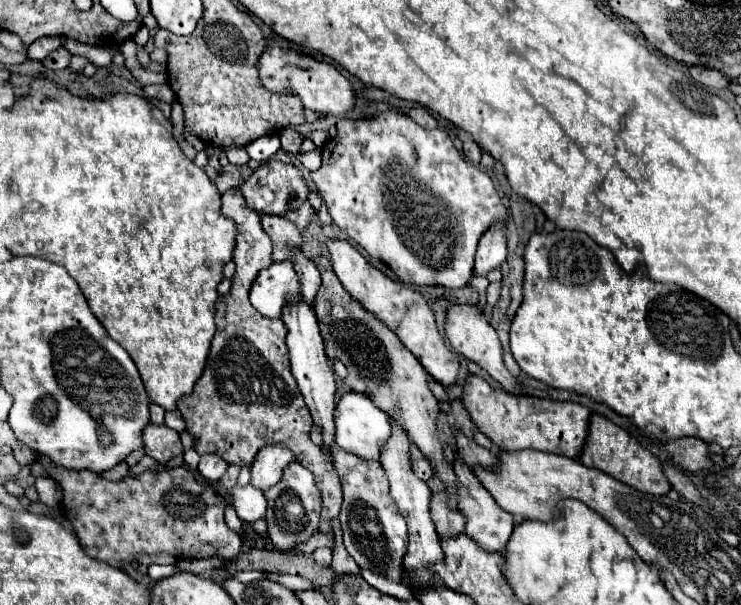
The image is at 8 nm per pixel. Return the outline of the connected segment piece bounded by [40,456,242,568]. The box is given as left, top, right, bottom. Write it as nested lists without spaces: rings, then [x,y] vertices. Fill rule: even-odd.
[[[40,458],[44,466],[50,466],[48,474],[54,478],[62,490],[64,490],[64,514],[72,522],[78,540],[84,548],[84,552],[96,560],[104,560],[116,568],[124,568],[134,560],[134,554],[170,554],[174,558],[236,558],[242,548],[242,538],[234,530],[230,530],[224,522],[224,508],[222,508],[222,496],[216,494],[214,488],[204,486],[196,482],[194,474],[180,466],[178,468],[178,488],[172,482],[172,476],[168,470],[164,472],[142,472],[140,476],[126,476],[124,480],[110,482],[100,478],[94,472],[78,472],[78,470],[66,470],[60,466],[54,466],[48,458]]]

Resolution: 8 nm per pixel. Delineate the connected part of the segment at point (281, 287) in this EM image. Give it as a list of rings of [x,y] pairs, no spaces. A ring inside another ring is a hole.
[[[272,262],[260,270],[250,288],[252,306],[268,318],[278,318],[288,298],[300,292],[300,282],[292,262]]]

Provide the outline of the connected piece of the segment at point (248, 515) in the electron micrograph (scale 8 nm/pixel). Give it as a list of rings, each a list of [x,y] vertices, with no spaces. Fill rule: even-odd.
[[[234,486],[232,488],[232,500],[234,500],[234,510],[238,512],[240,520],[254,522],[264,518],[266,514],[266,498],[264,492],[254,488],[254,486]]]

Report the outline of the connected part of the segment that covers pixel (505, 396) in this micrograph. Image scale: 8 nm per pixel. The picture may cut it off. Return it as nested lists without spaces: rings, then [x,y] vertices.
[[[476,374],[466,376],[462,402],[478,430],[484,432],[500,450],[506,452],[532,448],[578,458],[584,446],[584,438],[588,434],[590,410],[586,406],[576,402],[542,400],[532,396],[516,396],[506,390],[494,390],[482,376]]]

